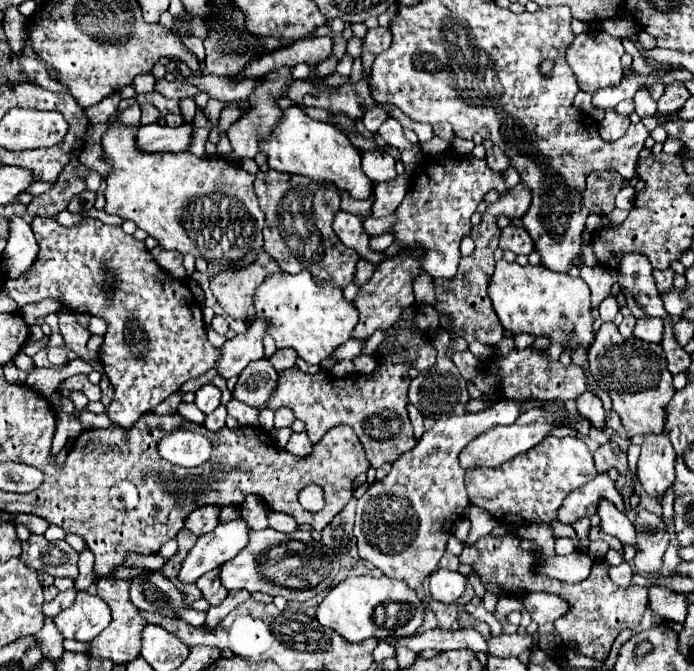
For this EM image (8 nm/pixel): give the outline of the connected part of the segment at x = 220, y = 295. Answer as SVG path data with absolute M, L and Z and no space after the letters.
M260 251L256 261L240 271L222 271L210 279L210 289L216 295L220 307L230 315L232 319L240 321L252 321L256 311L252 303L252 295L262 281L278 273L278 265L274 259L270 259L268 253Z

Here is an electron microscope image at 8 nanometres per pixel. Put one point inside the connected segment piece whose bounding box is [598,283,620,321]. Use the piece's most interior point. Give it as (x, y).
(608, 309)

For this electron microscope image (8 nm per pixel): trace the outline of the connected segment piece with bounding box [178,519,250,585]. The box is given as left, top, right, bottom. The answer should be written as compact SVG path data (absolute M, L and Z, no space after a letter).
M234 519L230 523L218 525L214 531L200 537L184 559L178 571L178 581L184 585L196 583L196 579L210 569L216 569L236 557L236 553L248 543L248 533L250 527L246 525L246 521Z

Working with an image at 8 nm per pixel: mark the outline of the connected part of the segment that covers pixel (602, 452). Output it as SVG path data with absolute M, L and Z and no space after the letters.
M600 445L596 451L594 451L594 463L596 463L596 469L598 473L606 473L610 467L616 467L618 473L626 475L628 473L628 461L626 461L626 455L614 455L614 451L610 449L610 445Z

